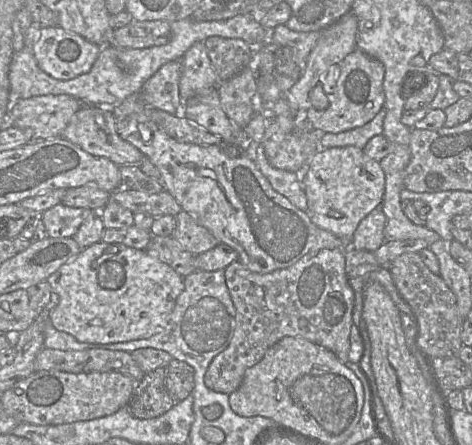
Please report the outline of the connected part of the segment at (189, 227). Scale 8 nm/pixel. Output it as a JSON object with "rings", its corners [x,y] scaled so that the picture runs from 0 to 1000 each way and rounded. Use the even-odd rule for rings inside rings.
{"rings":[[[383,472],[371,488],[373,512],[364,535],[390,562],[419,575],[464,548],[443,517],[419,503],[396,476]]]}

